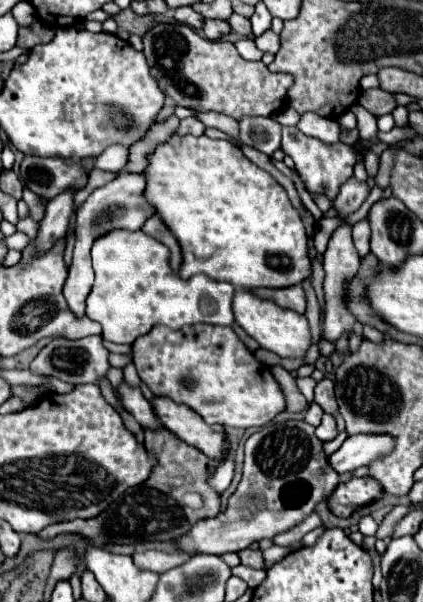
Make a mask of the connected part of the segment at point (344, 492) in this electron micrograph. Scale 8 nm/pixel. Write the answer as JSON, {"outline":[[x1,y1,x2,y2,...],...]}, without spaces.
{"outline":[[351,478,349,482,341,482,331,496,327,498,329,510,339,518,349,518,359,506,371,504,379,500,383,492,377,488,377,480,367,478]]}

